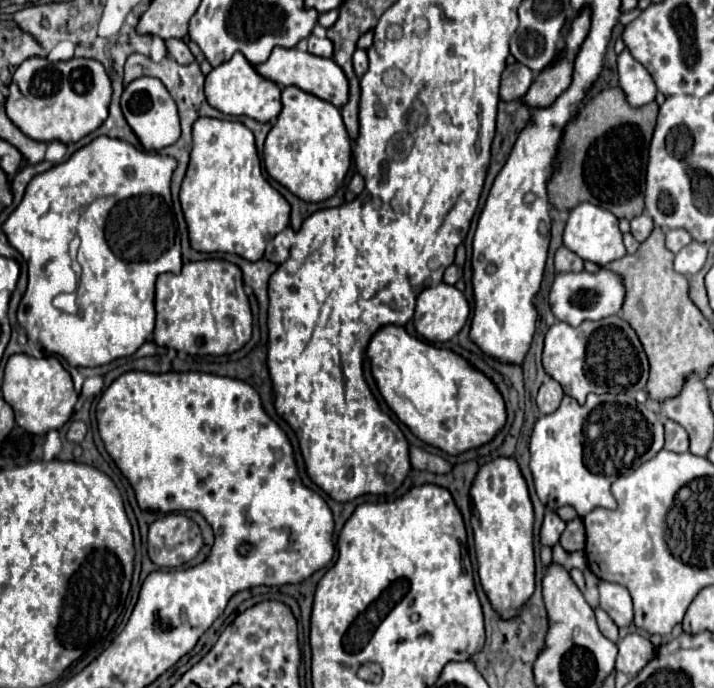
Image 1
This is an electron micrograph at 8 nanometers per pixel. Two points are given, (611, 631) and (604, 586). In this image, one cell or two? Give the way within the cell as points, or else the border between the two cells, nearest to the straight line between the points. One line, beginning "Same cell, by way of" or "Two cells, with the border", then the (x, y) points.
Two cells, with the border (598, 606), (620, 628)

